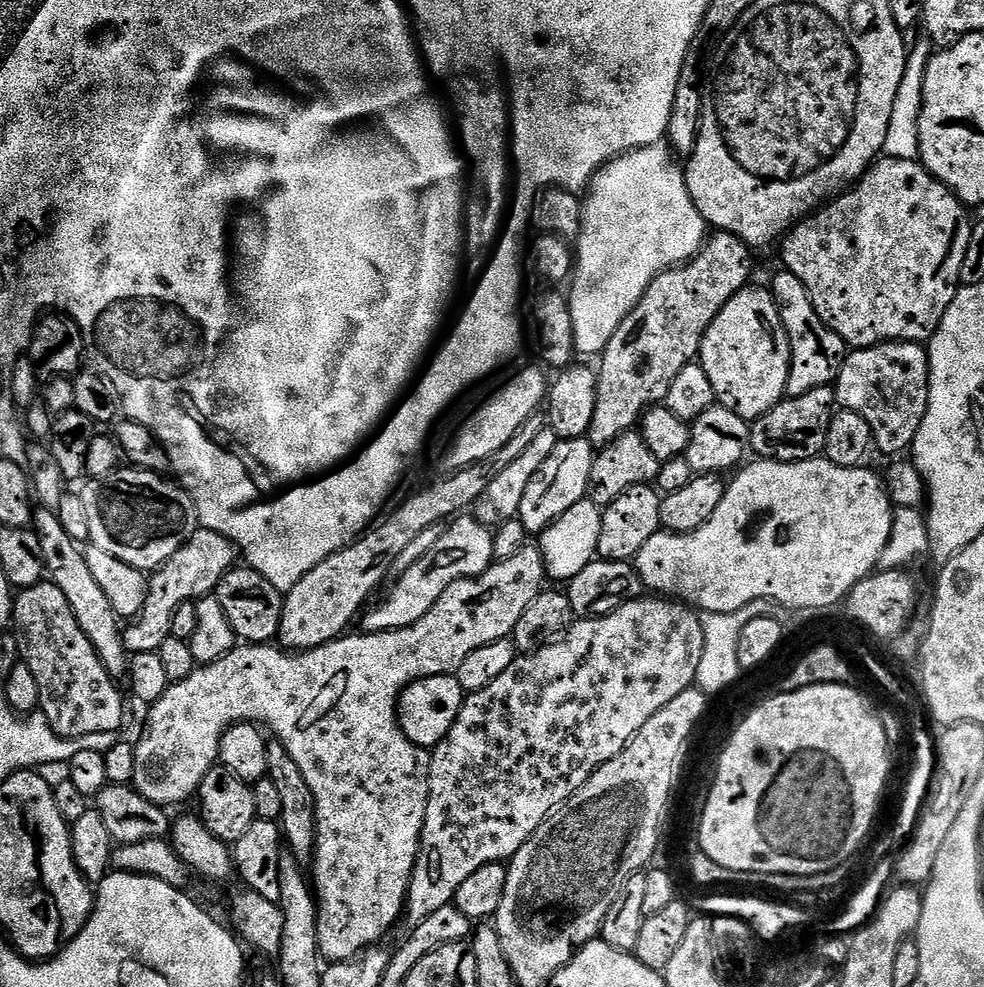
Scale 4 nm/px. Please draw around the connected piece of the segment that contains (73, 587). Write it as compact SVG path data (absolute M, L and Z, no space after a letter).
M39 507L33 513L32 528L41 547L45 575L65 595L71 610L74 611L79 628L90 639L95 652L102 658L107 672L114 678L125 677L130 660L127 656L127 649L124 646L120 619L113 607L110 606L110 602L107 601L106 594L103 593L102 588L90 573L83 549L77 541L74 541L66 534L61 520L58 519L53 509Z

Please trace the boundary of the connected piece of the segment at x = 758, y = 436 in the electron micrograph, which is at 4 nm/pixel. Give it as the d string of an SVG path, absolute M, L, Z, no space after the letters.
M835 387L810 390L801 396L785 398L751 425L751 451L765 460L793 464L796 460L815 460L825 455L832 418L838 411Z

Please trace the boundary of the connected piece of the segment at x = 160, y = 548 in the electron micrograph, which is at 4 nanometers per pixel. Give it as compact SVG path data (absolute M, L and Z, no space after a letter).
M121 466L109 476L89 479L88 485L82 489L86 502L86 518L90 522L88 540L91 547L106 550L118 558L118 562L126 562L126 566L134 566L140 572L151 574L169 560L191 536L196 533L198 521L196 507L192 495L175 479L159 472L148 472L144 468Z

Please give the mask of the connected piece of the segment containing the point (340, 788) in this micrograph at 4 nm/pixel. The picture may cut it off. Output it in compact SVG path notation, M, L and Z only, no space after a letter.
M529 546L514 558L501 560L495 566L488 569L483 576L475 580L459 580L446 590L444 597L434 605L430 614L422 618L409 628L399 628L394 632L371 632L350 636L344 634L339 639L332 640L320 648L306 652L289 654L272 644L245 644L241 643L233 652L226 654L213 664L197 666L186 678L178 684L169 684L166 694L158 698L147 709L148 721L144 724L144 733L140 736L140 744L135 745L136 762L134 778L131 787L135 788L146 802L157 804L159 808L171 809L171 804L180 804L197 795L202 786L202 778L212 768L217 767L220 758L220 743L228 729L234 724L250 723L263 726L269 733L276 732L275 739L286 746L290 758L298 770L302 770L302 778L310 790L314 790L314 806L316 807L316 825L318 826L318 838L316 839L316 855L310 868L310 880L314 885L314 895L320 909L318 914L318 942L320 943L320 955L328 962L351 962L361 954L367 952L373 946L381 943L383 936L402 920L405 915L405 904L408 900L408 887L412 882L412 875L416 870L416 859L420 857L420 839L423 836L424 823L426 822L426 806L430 798L430 778L432 777L432 758L427 748L420 748L411 744L406 734L400 728L400 695L418 680L424 680L427 676L446 676L455 673L474 654L476 650L482 650L484 646L490 646L499 640L507 640L516 631L516 627L522 622L524 615L542 592L546 585L546 567L544 557L535 547Z

